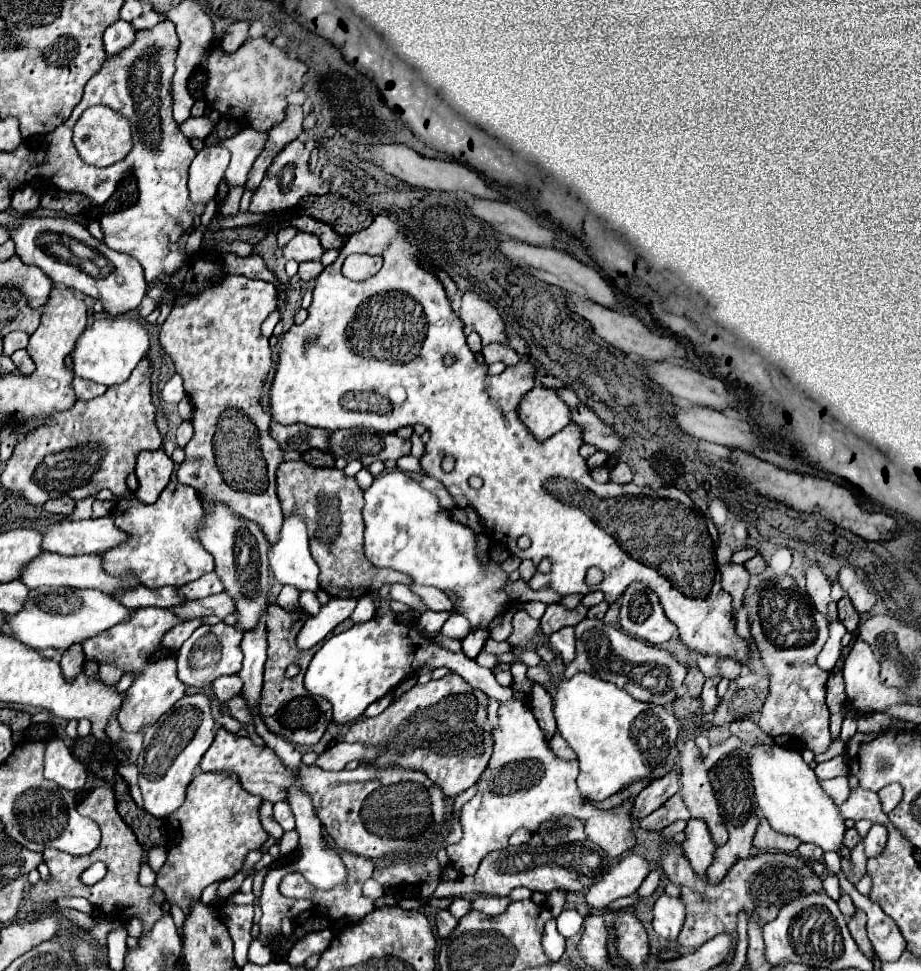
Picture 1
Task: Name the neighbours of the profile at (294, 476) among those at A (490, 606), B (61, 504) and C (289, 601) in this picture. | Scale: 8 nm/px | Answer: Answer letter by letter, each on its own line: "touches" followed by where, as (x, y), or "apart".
A: touches (363, 547)
B: apart
C: apart

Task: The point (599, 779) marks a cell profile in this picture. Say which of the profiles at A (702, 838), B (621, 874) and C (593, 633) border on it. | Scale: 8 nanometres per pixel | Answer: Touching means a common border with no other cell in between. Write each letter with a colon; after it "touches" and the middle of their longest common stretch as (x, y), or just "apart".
A: apart
B: apart
C: touches (614, 685)

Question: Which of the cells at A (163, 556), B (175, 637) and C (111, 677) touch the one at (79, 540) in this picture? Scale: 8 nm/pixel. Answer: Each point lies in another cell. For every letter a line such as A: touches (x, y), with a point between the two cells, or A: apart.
A: touches (120, 529)
B: apart
C: apart

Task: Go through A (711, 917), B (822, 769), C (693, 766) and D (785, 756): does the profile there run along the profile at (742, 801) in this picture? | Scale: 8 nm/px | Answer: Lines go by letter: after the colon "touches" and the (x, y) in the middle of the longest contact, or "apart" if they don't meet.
A: touches (726, 872)
B: apart
C: touches (718, 809)
D: touches (751, 779)

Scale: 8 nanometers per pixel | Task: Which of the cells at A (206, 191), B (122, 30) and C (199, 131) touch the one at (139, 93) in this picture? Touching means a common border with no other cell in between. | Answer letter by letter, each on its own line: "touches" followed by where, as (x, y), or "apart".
A: touches (187, 183)
B: touches (125, 47)
C: touches (183, 133)

